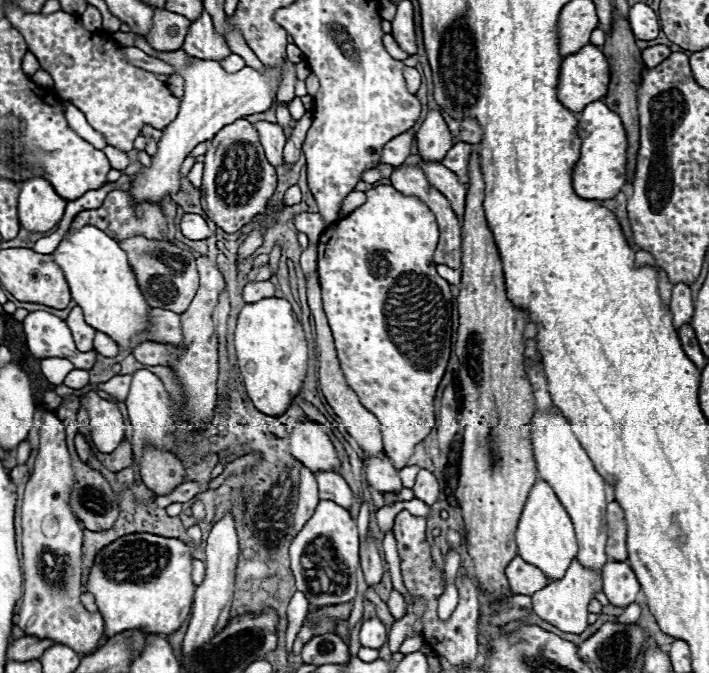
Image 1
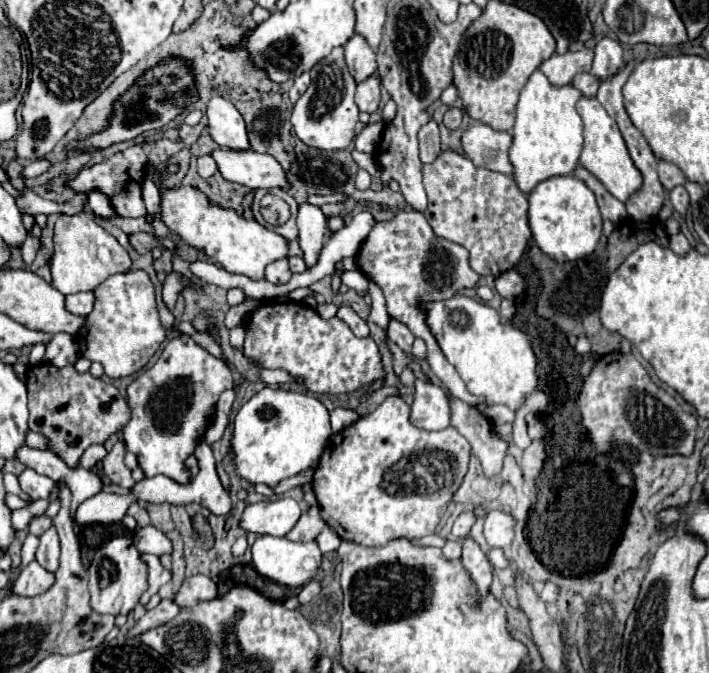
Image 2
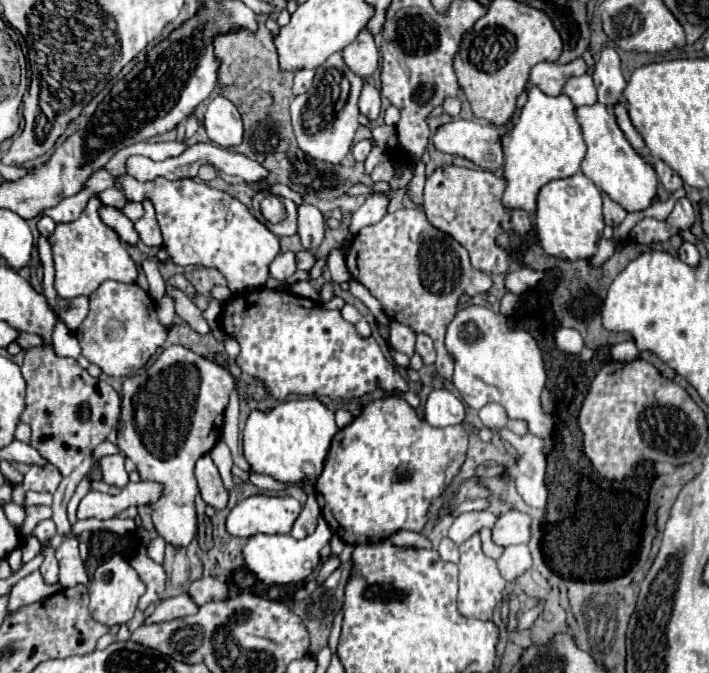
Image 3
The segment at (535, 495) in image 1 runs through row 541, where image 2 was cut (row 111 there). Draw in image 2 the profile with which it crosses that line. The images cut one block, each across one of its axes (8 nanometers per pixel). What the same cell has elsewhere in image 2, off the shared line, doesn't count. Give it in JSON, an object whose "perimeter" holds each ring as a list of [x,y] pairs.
{"perimeter":[[[540,68],[528,78],[516,106],[516,122],[512,128],[514,142],[510,148],[514,180],[522,192],[528,194],[538,182],[560,174],[570,174],[576,168],[584,142],[582,120],[576,112],[576,102],[580,96],[582,92],[572,84],[560,88],[552,86]]]}

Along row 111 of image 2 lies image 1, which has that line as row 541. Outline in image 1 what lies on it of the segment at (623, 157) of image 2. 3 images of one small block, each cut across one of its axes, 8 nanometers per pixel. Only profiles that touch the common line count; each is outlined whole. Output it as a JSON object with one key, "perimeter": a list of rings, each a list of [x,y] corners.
{"perimeter":[[[552,406],[552,410],[548,412],[534,408],[532,420],[528,424],[528,432],[530,432],[530,444],[532,444],[538,476],[554,488],[556,496],[560,498],[562,506],[572,518],[576,540],[578,540],[578,556],[576,556],[578,562],[586,568],[600,572],[608,560],[604,552],[608,534],[606,534],[606,498],[604,498],[602,476],[594,470],[594,464],[588,458],[586,450],[576,440],[570,422],[560,414],[558,408]]]}

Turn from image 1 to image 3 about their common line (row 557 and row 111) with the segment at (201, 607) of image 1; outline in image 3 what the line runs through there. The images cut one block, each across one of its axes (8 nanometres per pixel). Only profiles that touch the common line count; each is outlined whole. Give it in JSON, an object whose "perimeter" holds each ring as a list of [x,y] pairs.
{"perimeter":[[[216,96],[208,104],[208,110],[204,116],[204,128],[208,132],[208,138],[222,148],[238,146],[242,142],[244,130],[242,130],[240,112],[224,96]]]}

